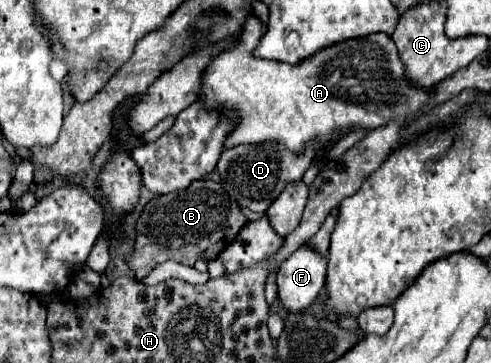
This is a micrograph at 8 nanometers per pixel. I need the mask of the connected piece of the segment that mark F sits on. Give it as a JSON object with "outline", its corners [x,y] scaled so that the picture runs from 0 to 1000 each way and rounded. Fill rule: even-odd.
{"outline":[[[613,678],[605,694],[597,694],[593,711],[580,716],[564,744],[564,793],[576,848],[585,860],[625,854],[642,832],[654,793],[662,788],[662,755],[666,755],[666,705],[646,700],[646,689],[637,689],[633,678]]]}

